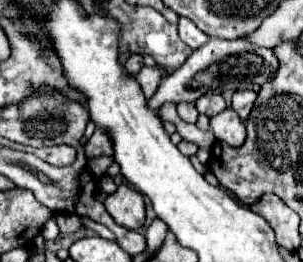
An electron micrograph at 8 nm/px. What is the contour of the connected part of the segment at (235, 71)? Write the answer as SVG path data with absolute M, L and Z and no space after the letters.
M209 38L205 46L193 50L193 54L185 60L185 64L177 72L161 80L157 94L149 100L149 106L153 110L159 110L163 102L195 102L199 96L227 82L245 82L245 84L261 86L275 76L277 66L279 66L279 60L271 48L255 46L243 38L237 38L237 40Z

